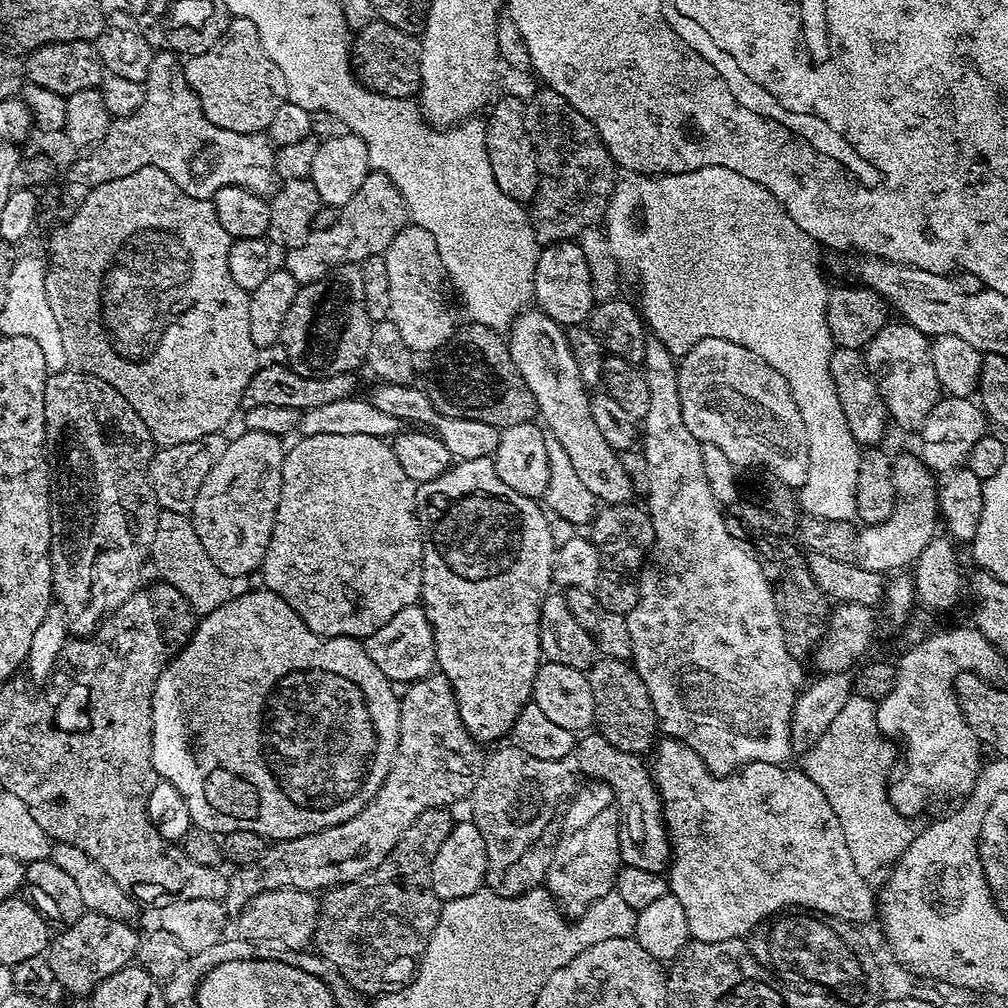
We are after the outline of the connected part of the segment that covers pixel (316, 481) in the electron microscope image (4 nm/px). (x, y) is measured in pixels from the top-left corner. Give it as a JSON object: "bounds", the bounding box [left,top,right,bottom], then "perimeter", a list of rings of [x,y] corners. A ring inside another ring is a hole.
{"bounds":[262,434,424,638],"perimeter":[[[314,434],[301,435],[293,448],[289,447],[282,462],[281,500],[278,502],[274,518],[272,537],[266,550],[262,573],[263,587],[278,594],[319,636],[351,636],[365,638],[374,634],[384,623],[391,621],[400,610],[415,605],[421,599],[420,591],[424,581],[424,534],[420,530],[420,513],[416,511],[417,483],[398,466],[398,458],[392,453],[392,445],[387,439],[371,437],[367,434]]]}

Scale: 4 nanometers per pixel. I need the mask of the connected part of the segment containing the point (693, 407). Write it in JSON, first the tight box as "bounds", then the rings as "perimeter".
{"bounds":[678,338,810,490],"perimeter":[[[702,338],[697,344],[684,353],[678,364],[678,394],[682,402],[682,422],[694,438],[701,444],[713,444],[730,458],[737,469],[769,468],[771,475],[793,490],[798,490],[806,482],[806,474],[810,470],[810,450],[806,438],[806,422],[802,422],[802,414],[794,402],[794,394],[774,370],[758,354],[746,350],[746,346],[738,346],[738,342],[730,342],[726,338]]]}

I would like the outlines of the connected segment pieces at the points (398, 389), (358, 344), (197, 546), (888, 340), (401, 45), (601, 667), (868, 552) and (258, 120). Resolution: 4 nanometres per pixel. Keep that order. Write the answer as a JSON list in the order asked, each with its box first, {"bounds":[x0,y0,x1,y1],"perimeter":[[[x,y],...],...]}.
[{"bounds":[370,382,501,461],"perimeter":[[[376,382],[374,384],[372,393],[370,393],[373,406],[401,422],[410,420],[414,423],[411,425],[425,426],[430,429],[439,436],[442,442],[446,442],[446,450],[450,450],[450,454],[457,461],[486,458],[487,456],[495,457],[501,429],[490,426],[486,422],[478,422],[474,418],[454,418],[442,414],[430,402],[427,391],[423,387],[415,388],[415,383],[396,385]]]},{"bounds":[301,264,373,378],"perimeter":[[[354,264],[334,266],[322,278],[303,285],[304,287],[304,330],[310,330],[310,336],[304,336],[301,346],[304,356],[312,364],[312,378],[352,374],[365,367],[367,350],[373,320],[366,314],[366,294],[362,284],[352,284],[348,272],[354,272]]]},{"bounds":[168,520,252,615],"perimeter":[[[183,520],[183,522],[174,523],[172,532],[168,542],[170,546],[168,556],[174,566],[174,571],[168,576],[168,580],[176,589],[186,595],[197,615],[208,615],[219,606],[225,605],[226,602],[233,601],[234,598],[251,591],[252,584],[250,584],[251,579],[248,576],[228,575],[212,562],[210,556],[206,554],[206,550],[202,548],[202,544],[189,521]]]},{"bounds":[863,322,942,430],"perimeter":[[[890,322],[863,349],[864,365],[878,386],[880,397],[888,407],[889,417],[900,428],[918,430],[926,422],[930,410],[942,399],[938,374],[934,370],[932,345],[929,337],[914,326]]]},{"bounds":[350,18,420,100],"perimeter":[[[372,18],[357,36],[355,33],[350,44],[350,59],[356,79],[365,88],[383,96],[407,100],[415,97],[420,90],[420,40],[396,27],[400,26]]]},{"bounds":[586,656,658,754],"perimeter":[[[605,656],[597,659],[586,675],[593,688],[594,724],[600,727],[605,742],[623,754],[651,753],[658,740],[658,721],[650,694],[635,667],[628,660]]]},{"bounds":[858,454,940,574],"perimeter":[[[916,454],[896,456],[892,466],[896,491],[896,505],[893,506],[893,512],[888,520],[884,520],[881,524],[861,527],[858,532],[858,563],[866,570],[885,574],[907,569],[904,568],[907,564],[908,567],[915,565],[922,550],[932,541],[933,536],[937,535],[940,520],[938,480],[932,469],[928,468]]]},{"bounds":[183,18,289,133],"perimeter":[[[232,18],[214,46],[204,54],[187,57],[183,65],[186,82],[198,94],[206,118],[222,130],[263,133],[270,128],[278,108],[289,99],[288,79],[266,54],[258,26],[250,18]]]}]

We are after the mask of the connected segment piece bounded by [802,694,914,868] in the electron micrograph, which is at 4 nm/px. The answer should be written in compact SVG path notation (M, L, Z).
M853 694L848 697L846 706L842 706L838 718L830 722L826 734L822 734L822 738L818 738L818 742L807 749L805 756L808 757L802 763L803 772L817 784L822 794L826 794L834 814L838 814L838 822L842 822L842 834L848 835L848 844L860 867L873 868L877 864L883 864L884 860L895 864L910 846L914 835L914 828L908 825L911 824L909 817L903 816L890 799L888 771L891 770L892 763L898 760L897 749L895 752L892 747L893 741L880 731L876 721L876 704Z

